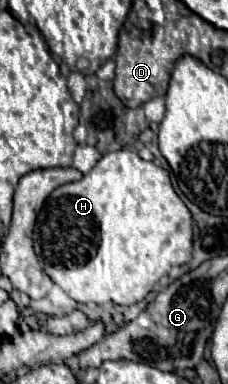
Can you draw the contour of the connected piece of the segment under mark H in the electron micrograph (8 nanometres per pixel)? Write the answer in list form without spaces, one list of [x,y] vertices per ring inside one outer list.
[[[117,150],[103,154],[97,166],[81,180],[63,184],[49,194],[37,216],[33,242],[45,274],[73,300],[131,306],[141,302],[173,266],[191,260],[193,220],[189,208],[173,190],[167,170],[139,158],[135,150]]]

